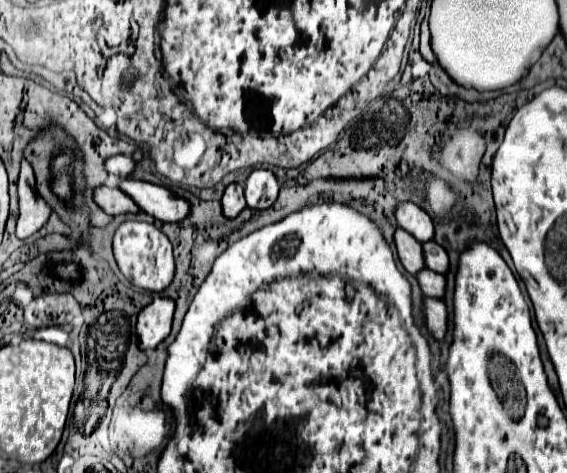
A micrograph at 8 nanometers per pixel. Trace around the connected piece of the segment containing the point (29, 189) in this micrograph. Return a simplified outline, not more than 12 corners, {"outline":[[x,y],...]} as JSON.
{"outline":[[22,161],[16,237],[40,231],[52,213],[36,191],[34,171]]}

